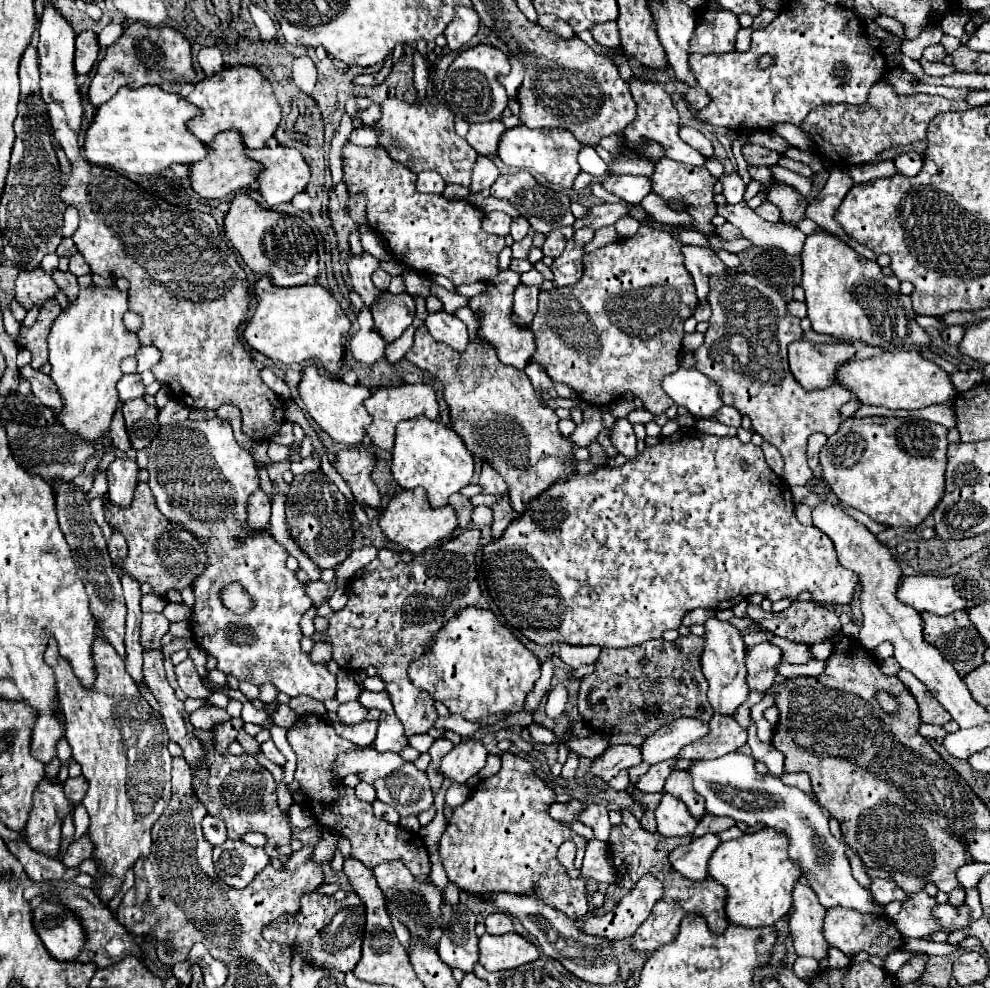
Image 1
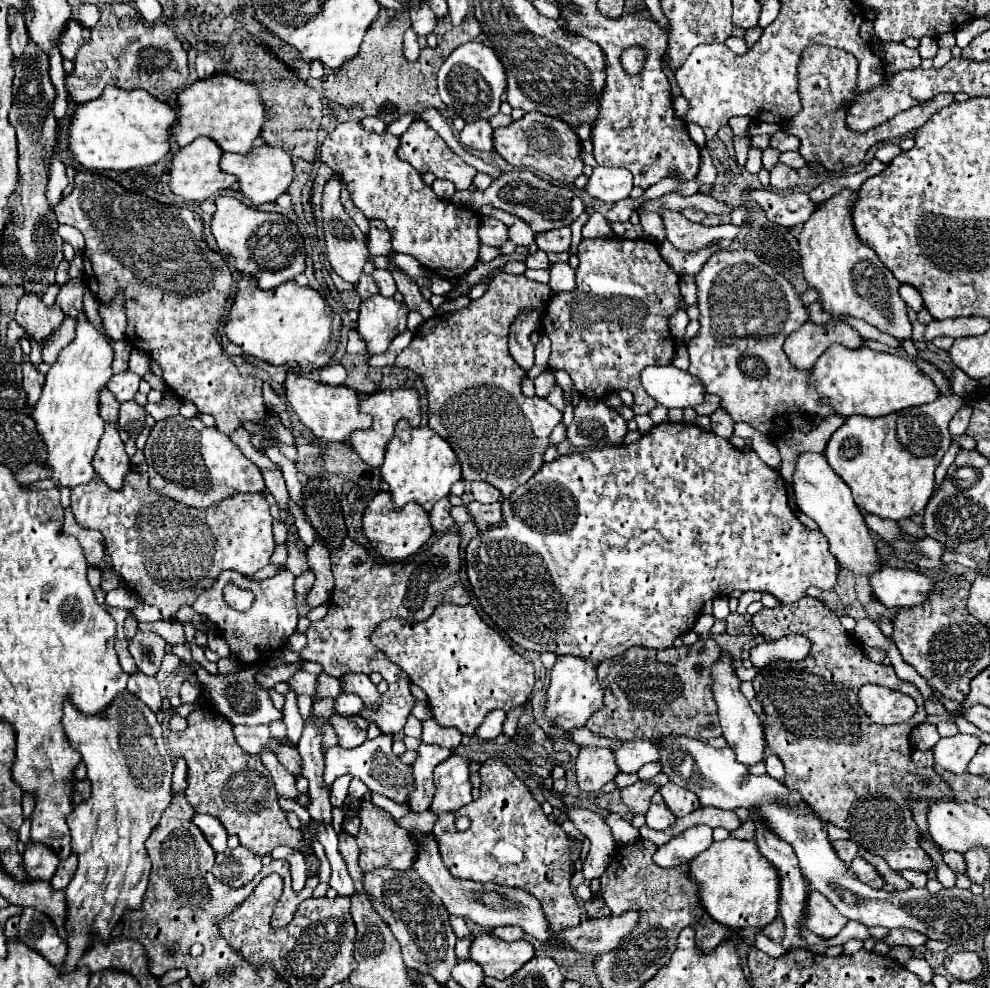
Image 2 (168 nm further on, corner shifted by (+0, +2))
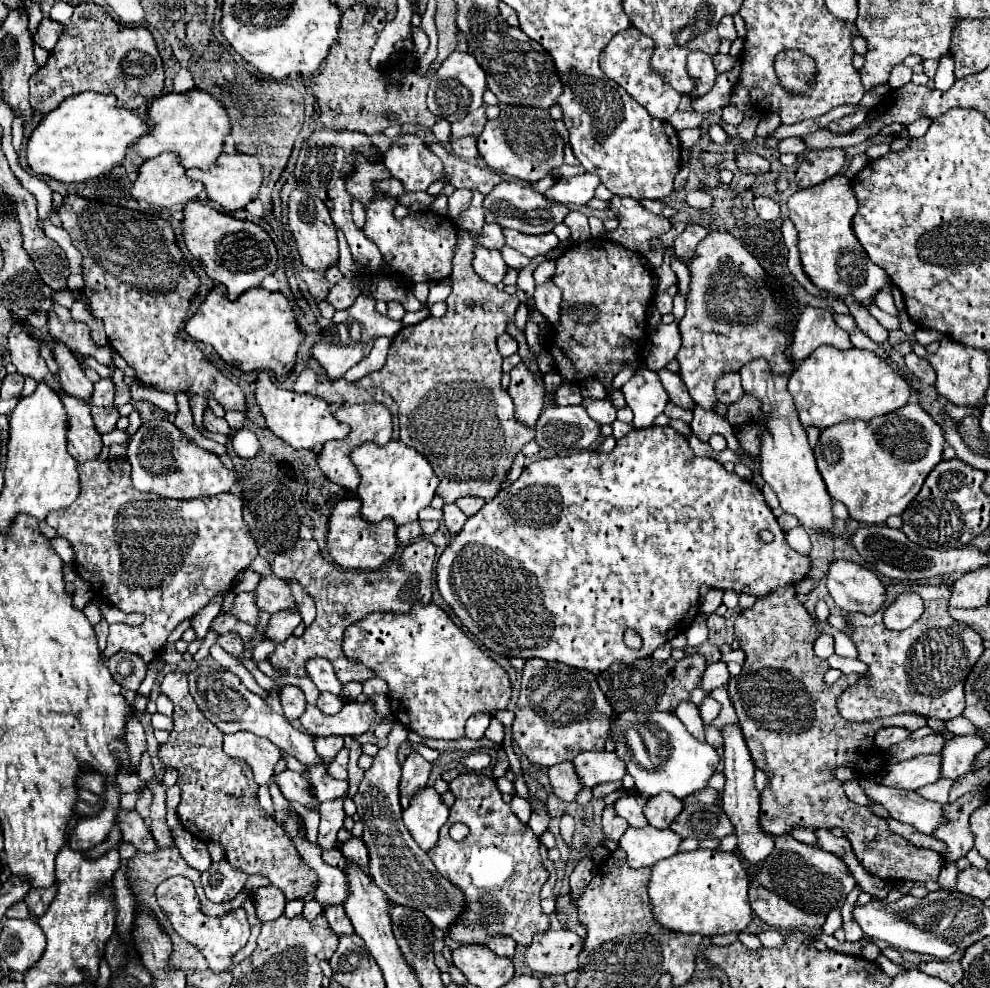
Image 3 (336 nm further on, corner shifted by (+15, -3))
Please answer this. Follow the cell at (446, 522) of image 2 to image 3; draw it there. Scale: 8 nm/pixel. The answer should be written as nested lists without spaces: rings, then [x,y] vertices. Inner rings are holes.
[[[414,521],[414,523],[408,523],[408,525],[402,525],[396,529],[396,537],[400,543],[412,543],[416,539],[422,537],[422,529],[420,529],[420,523]]]

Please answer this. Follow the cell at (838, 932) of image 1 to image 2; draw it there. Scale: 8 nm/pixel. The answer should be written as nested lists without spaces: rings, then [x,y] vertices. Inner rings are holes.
[[[809,892],[807,900],[807,918],[805,918],[805,928],[815,932],[817,936],[831,938],[837,936],[843,926],[847,924],[847,918],[839,914],[839,910],[819,892]]]

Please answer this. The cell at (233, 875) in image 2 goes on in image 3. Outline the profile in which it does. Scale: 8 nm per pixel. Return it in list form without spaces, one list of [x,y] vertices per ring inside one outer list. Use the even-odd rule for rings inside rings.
[[[226,859],[212,863],[210,869],[202,873],[202,885],[204,885],[206,897],[214,903],[234,899],[244,889],[244,883],[246,883],[246,875],[230,867]]]

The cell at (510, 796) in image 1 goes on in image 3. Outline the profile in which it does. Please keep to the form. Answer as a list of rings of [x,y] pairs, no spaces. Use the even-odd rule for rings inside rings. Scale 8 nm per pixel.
[[[462,773],[448,787],[456,801],[450,809],[448,823],[440,829],[436,847],[428,855],[438,873],[464,891],[466,909],[460,921],[456,921],[456,927],[448,929],[446,935],[460,945],[486,945],[492,935],[512,937],[518,945],[530,945],[534,935],[550,927],[548,915],[540,909],[540,889],[550,873],[542,865],[538,837],[510,811],[510,805],[502,801],[490,777]],[[456,821],[470,827],[470,835],[460,843],[448,835],[450,825]]]

